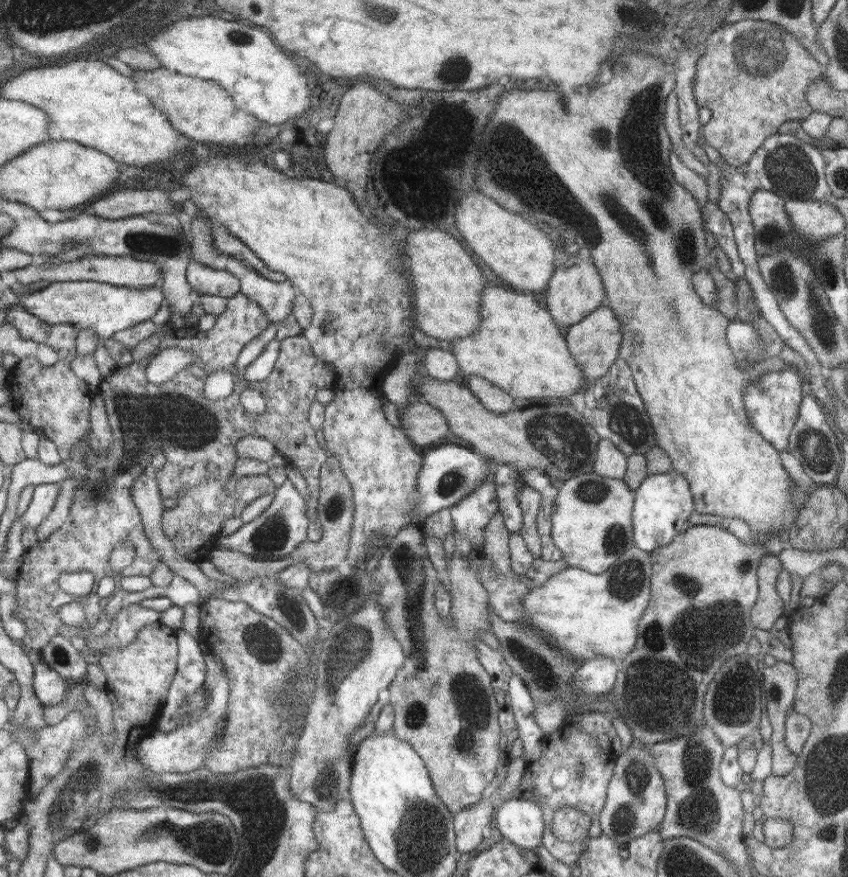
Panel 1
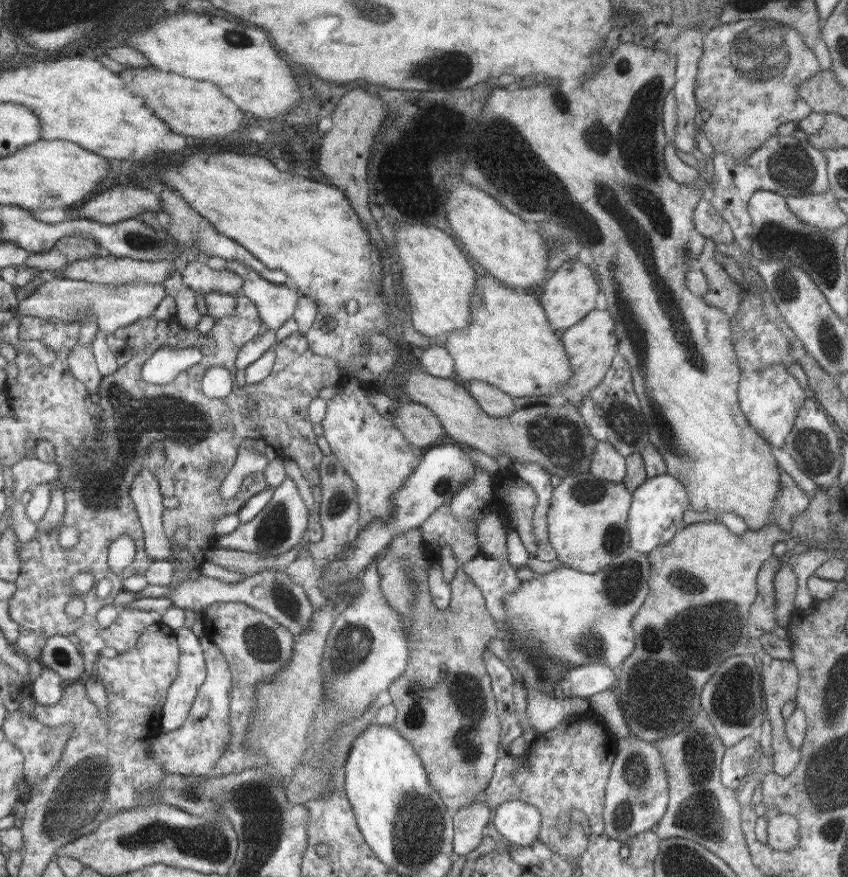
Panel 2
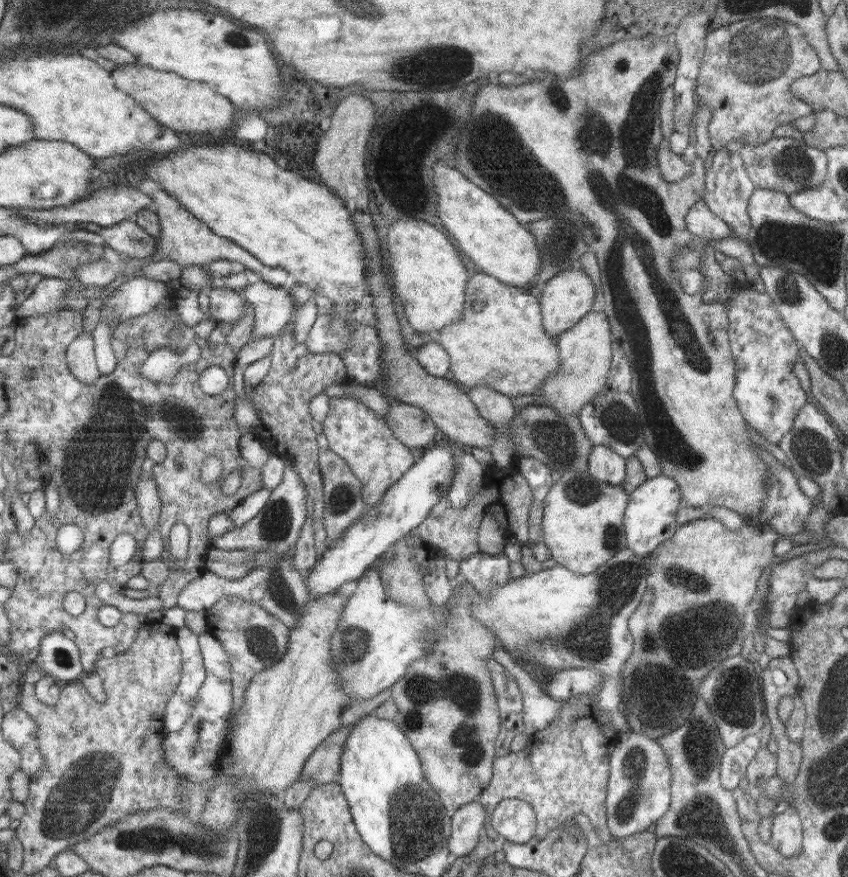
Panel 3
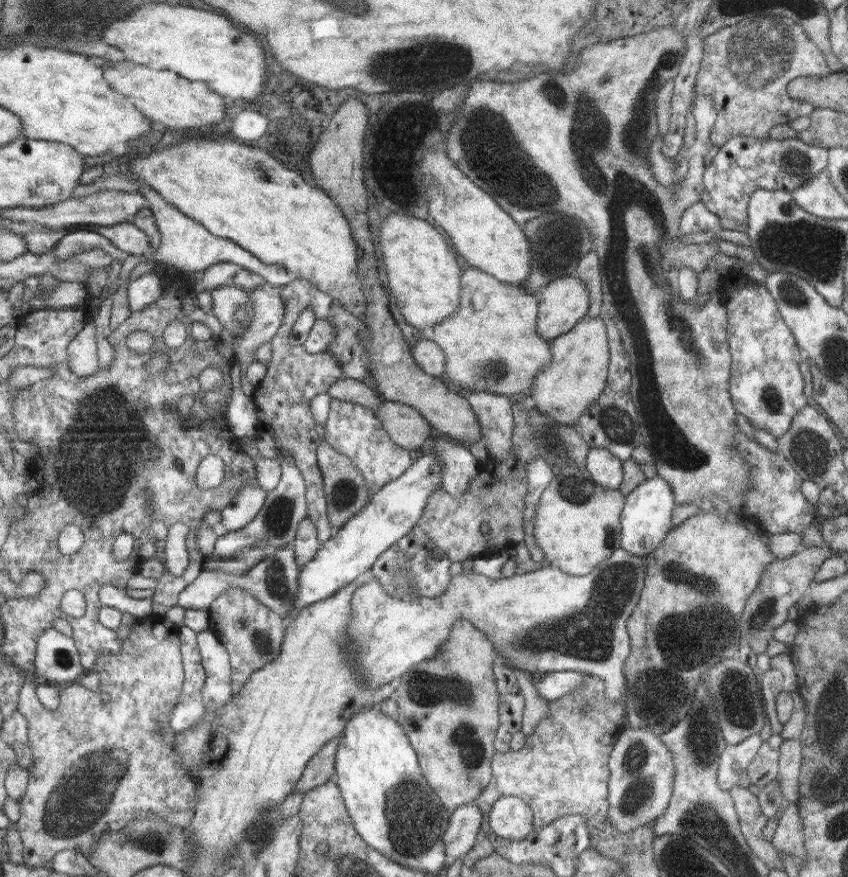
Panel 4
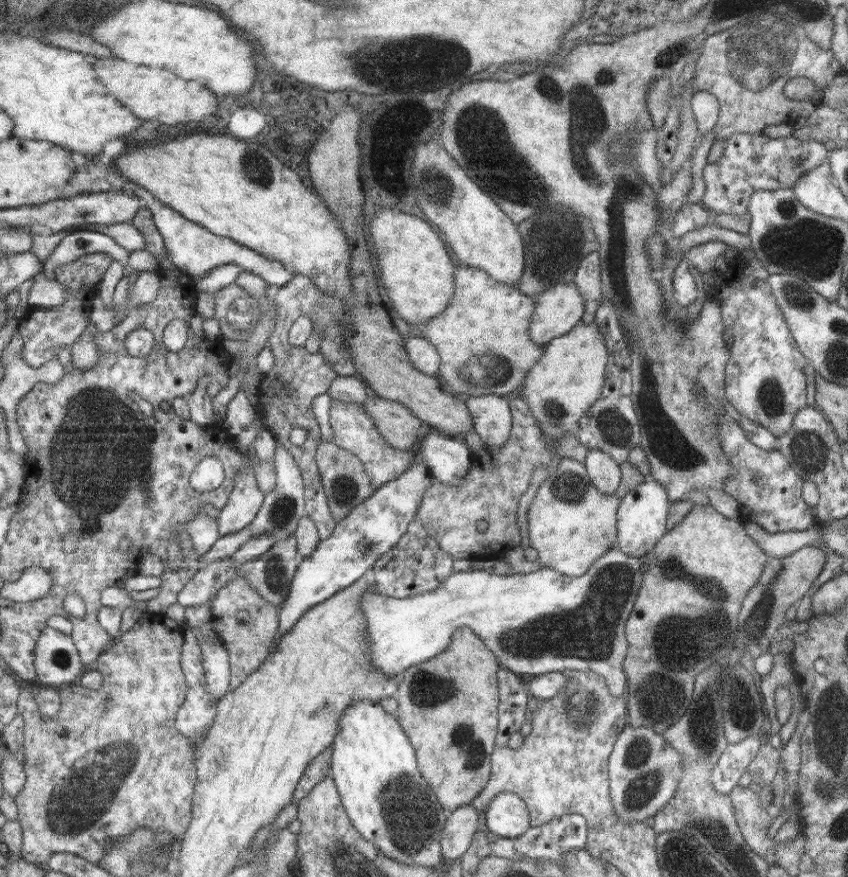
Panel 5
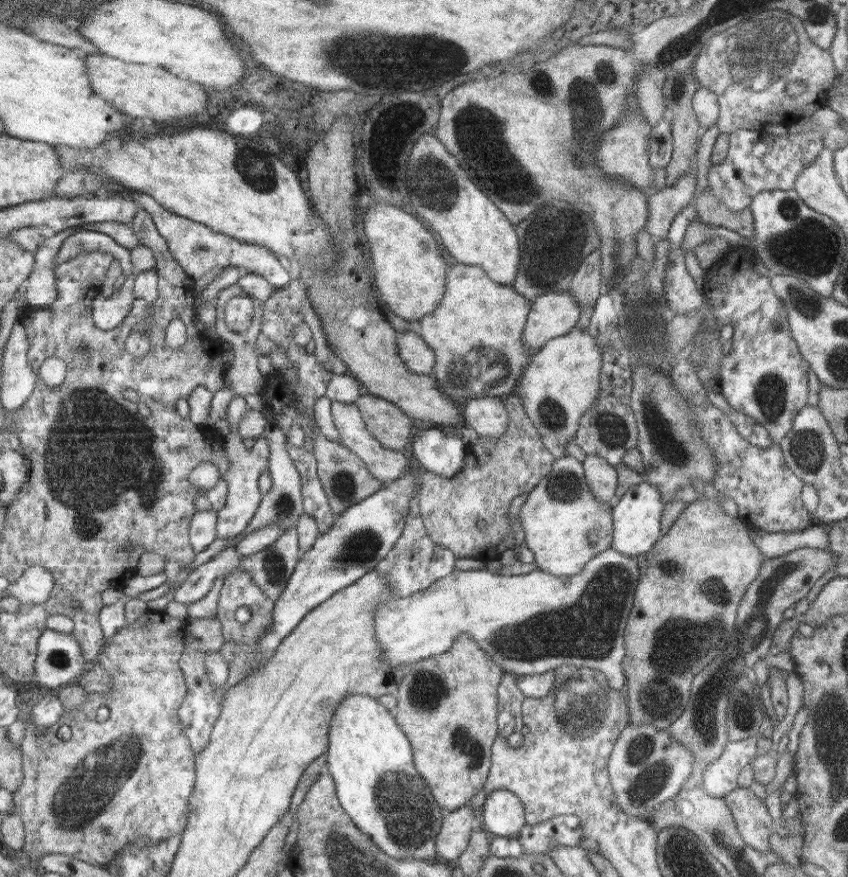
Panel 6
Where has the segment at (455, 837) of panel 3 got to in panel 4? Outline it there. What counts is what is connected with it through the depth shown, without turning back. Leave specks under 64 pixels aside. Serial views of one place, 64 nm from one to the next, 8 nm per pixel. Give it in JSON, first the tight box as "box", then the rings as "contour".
{"box":[443,802,483,860],"contour":[[[475,802],[451,810],[449,826],[443,832],[445,852],[455,860],[463,858],[473,848],[481,822],[483,822],[483,810],[477,808]]]}

